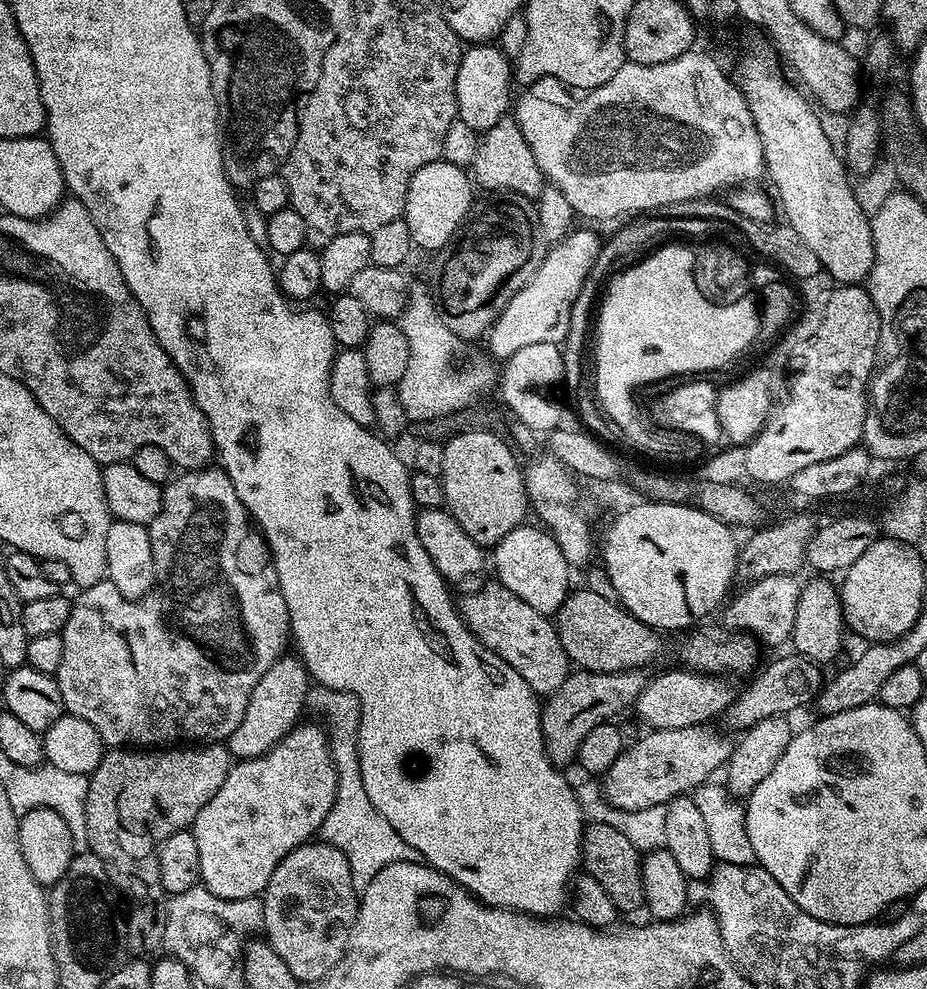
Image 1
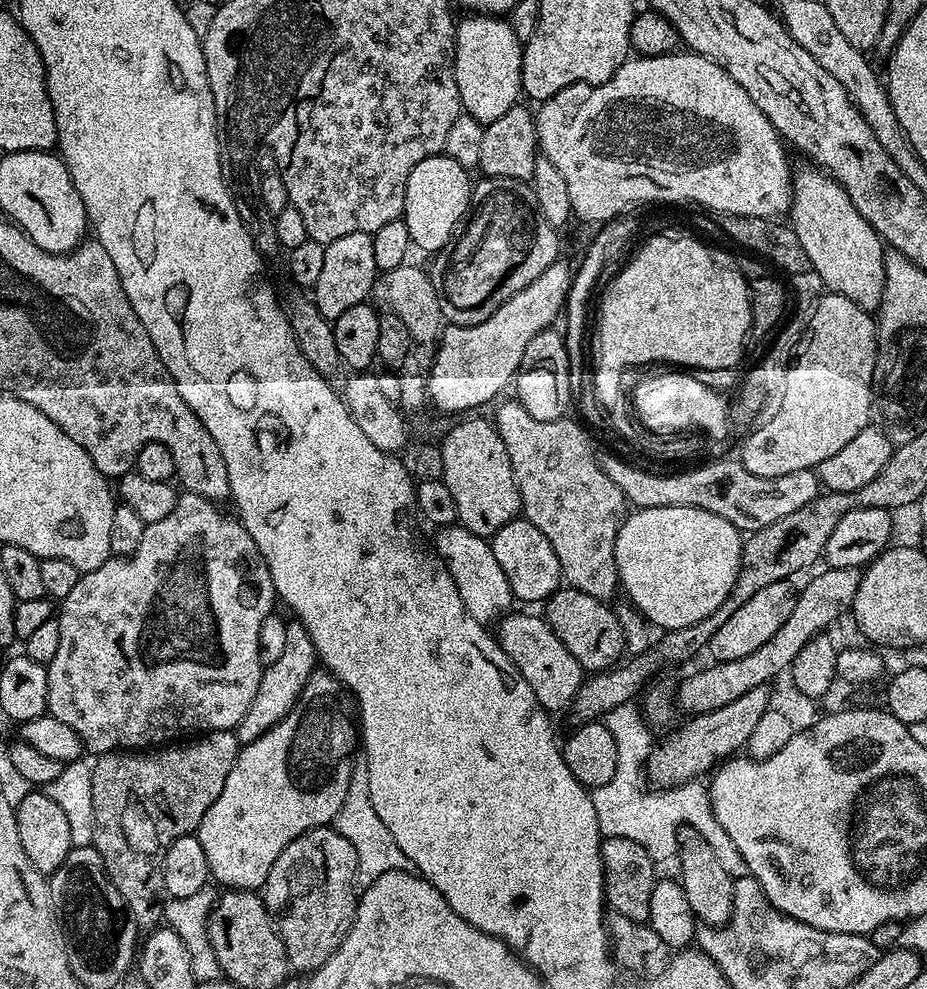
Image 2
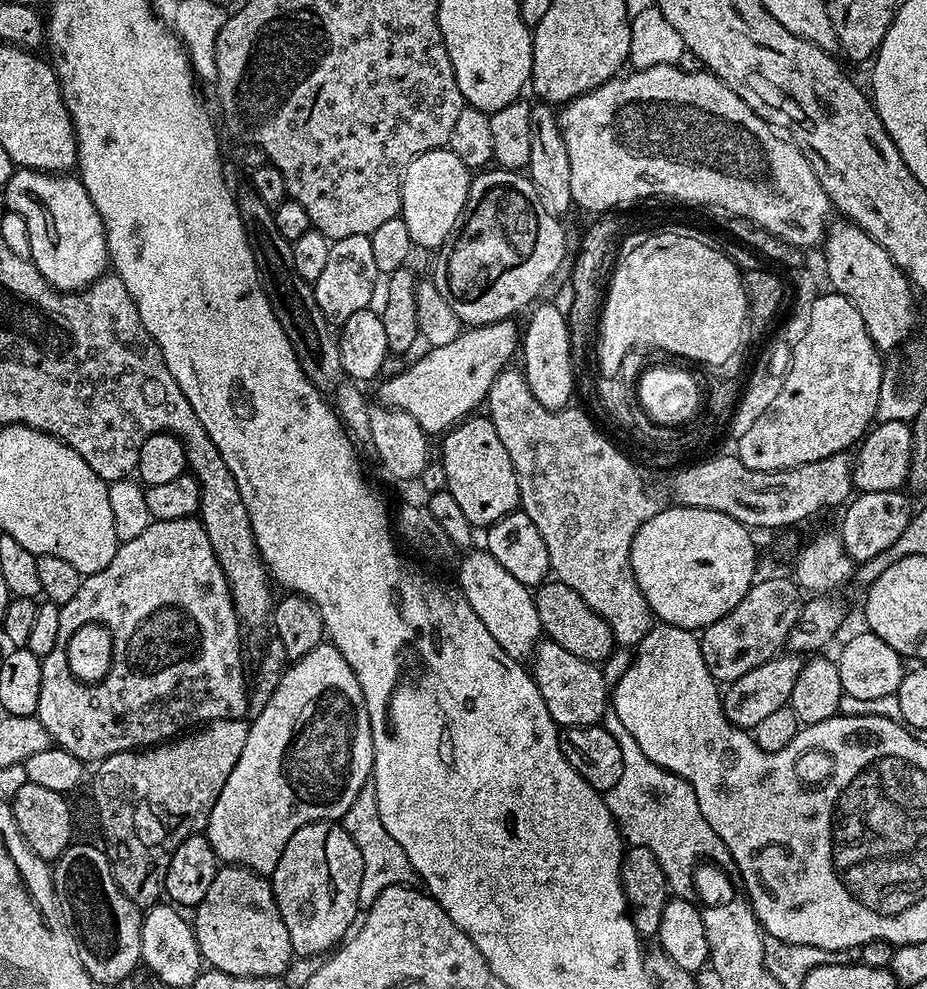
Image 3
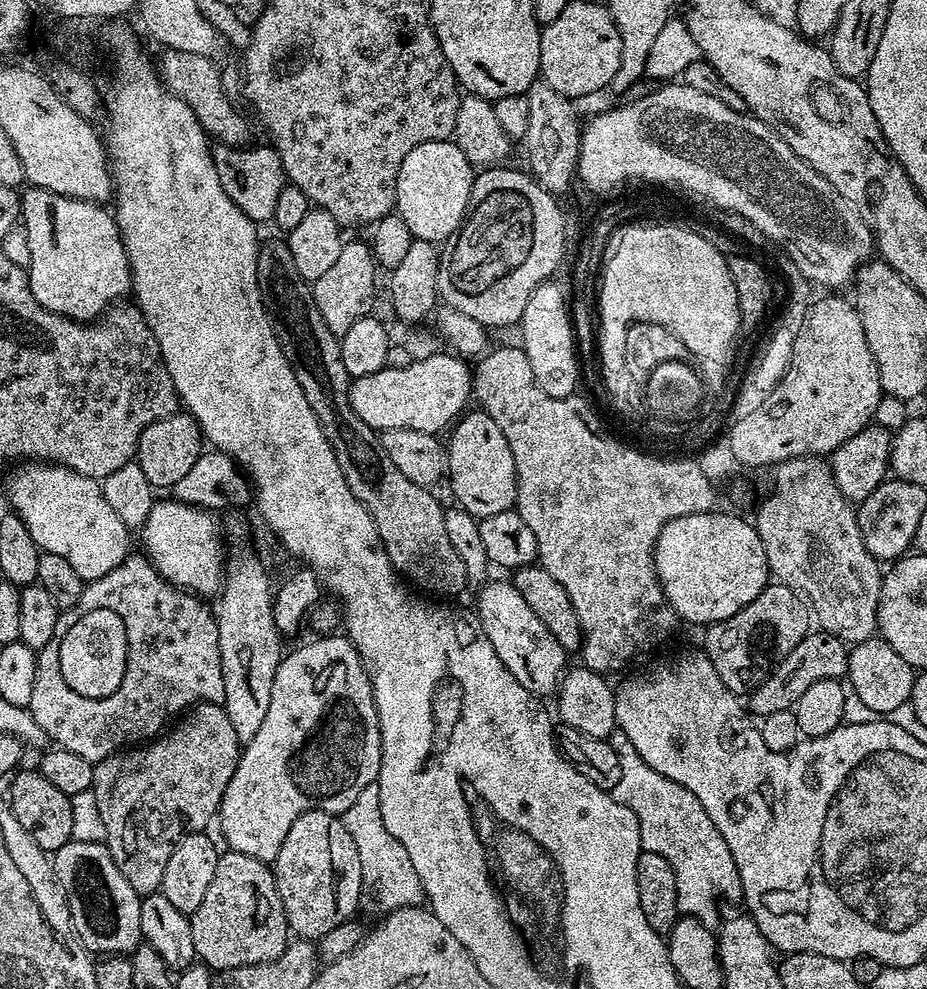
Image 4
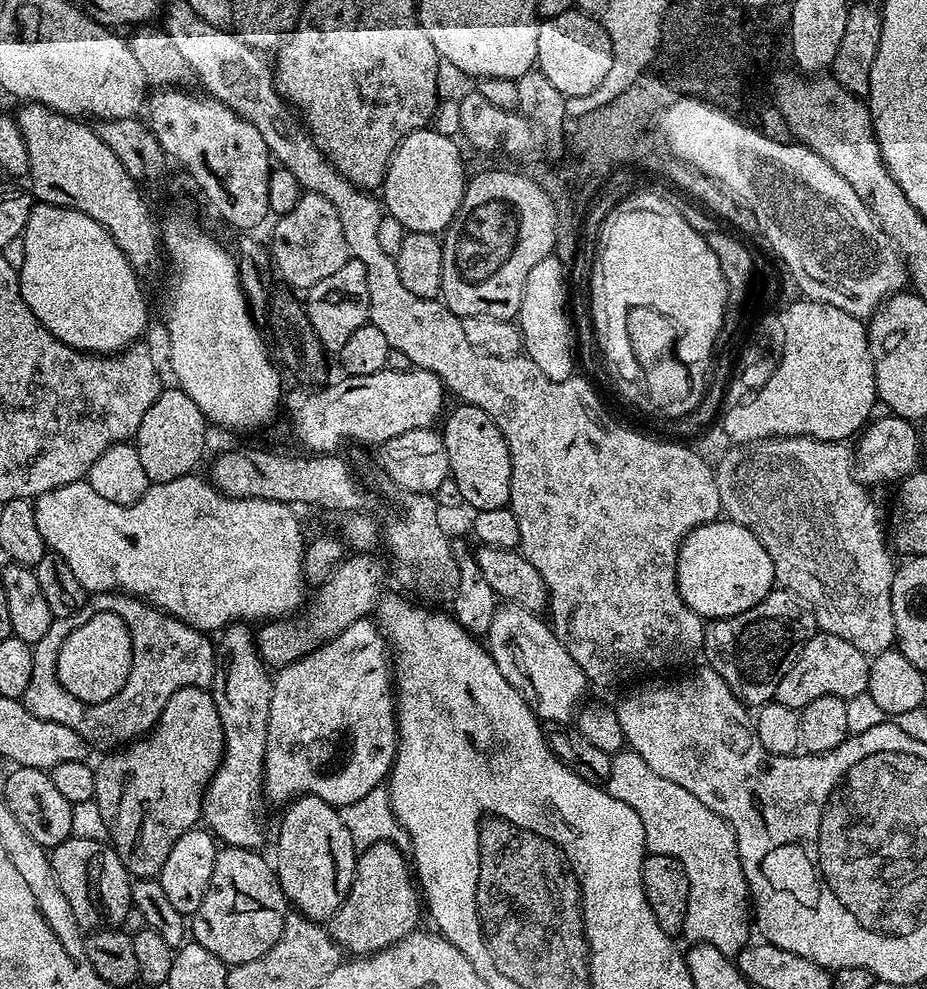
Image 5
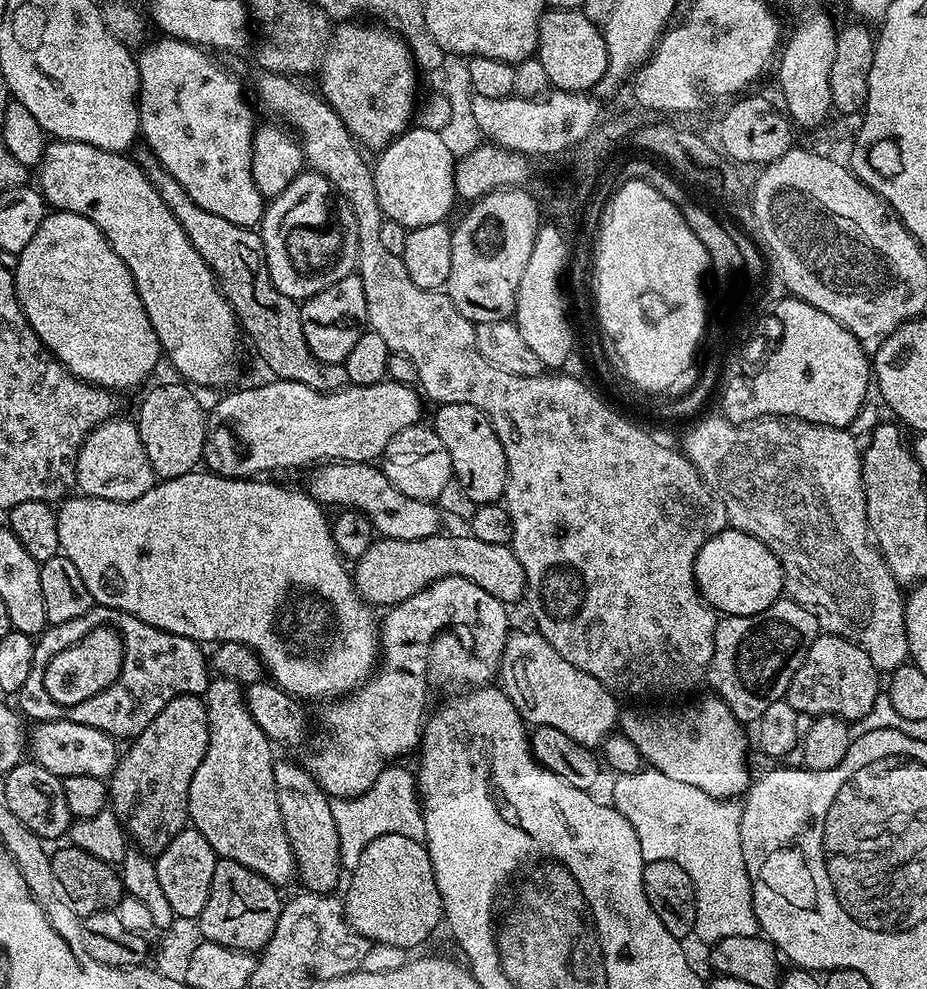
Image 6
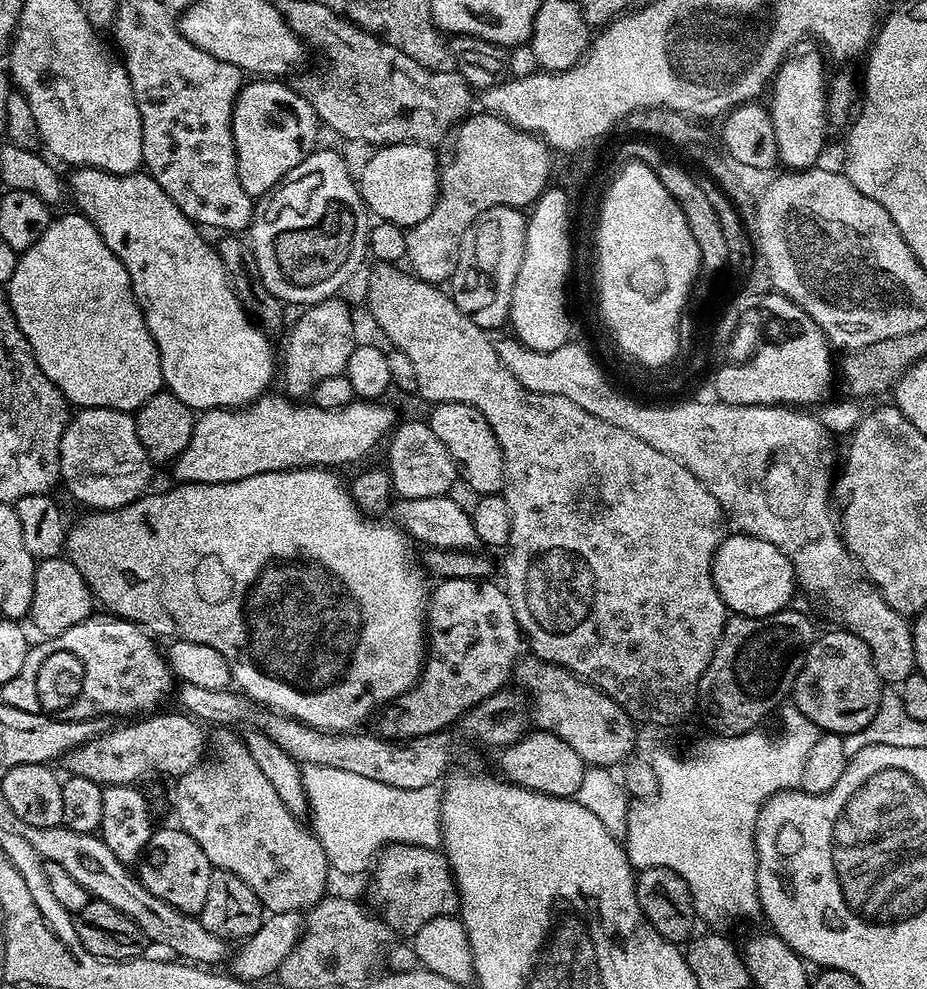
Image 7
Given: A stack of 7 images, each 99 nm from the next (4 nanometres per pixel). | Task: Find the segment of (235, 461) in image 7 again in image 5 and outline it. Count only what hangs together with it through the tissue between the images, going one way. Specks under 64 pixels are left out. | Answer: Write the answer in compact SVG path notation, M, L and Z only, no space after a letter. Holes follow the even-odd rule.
M412 367L409 372L395 372L385 368L382 372L365 376L344 376L341 381L340 385L329 383L319 390L300 390L304 392L292 392L289 396L287 393L286 412L288 408L288 420L292 423L292 432L296 435L298 443L308 447L305 449L309 453L335 453L339 449L336 447L339 446L343 436L349 436L350 439L356 440L352 442L360 446L369 446L368 444L379 446L385 444L390 438L398 438L398 434L406 434L415 428L433 427L445 411L446 389L444 383L434 374L421 368Z

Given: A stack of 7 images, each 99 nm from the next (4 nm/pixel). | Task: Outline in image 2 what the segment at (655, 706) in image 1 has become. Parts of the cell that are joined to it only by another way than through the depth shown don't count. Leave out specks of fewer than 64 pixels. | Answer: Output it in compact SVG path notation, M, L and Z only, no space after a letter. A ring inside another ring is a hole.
M825 567L823 571L804 589L799 589L794 610L790 610L790 618L784 623L782 630L778 630L778 634L770 638L770 642L754 650L754 654L746 654L746 658L709 663L709 668L704 668L681 682L680 689L676 692L676 700L688 714L718 710L729 702L734 702L734 698L742 698L742 694L746 694L746 690L754 690L754 686L771 685L777 674L791 668L794 658L798 658L798 653L802 646L806 646L806 642L827 633L828 627L843 612L845 615L851 609L858 594L861 569Z

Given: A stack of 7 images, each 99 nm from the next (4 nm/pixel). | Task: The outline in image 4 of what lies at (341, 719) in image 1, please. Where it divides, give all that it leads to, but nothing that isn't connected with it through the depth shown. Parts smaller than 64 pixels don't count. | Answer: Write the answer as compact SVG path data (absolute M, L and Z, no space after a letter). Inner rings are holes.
M379 783L366 786L358 798L354 798L351 804L343 813L342 819L346 826L346 834L350 834L350 839L354 841L354 847L358 850L358 862L362 862L362 878L367 895L372 895L376 901L372 908L379 914L387 914L399 908L414 908L425 903L426 897L424 887L420 885L420 879L414 870L414 862L410 862L410 854L406 854L406 846L386 830L386 822L382 822L382 806L380 805Z

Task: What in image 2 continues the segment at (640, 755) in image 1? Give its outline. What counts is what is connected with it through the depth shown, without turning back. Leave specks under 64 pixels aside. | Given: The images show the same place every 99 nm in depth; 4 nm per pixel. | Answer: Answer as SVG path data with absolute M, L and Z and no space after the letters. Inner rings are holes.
M769 685L754 686L754 690L746 690L742 698L734 698L734 702L727 706L693 715L689 724L674 729L672 736L653 747L646 765L647 779L657 789L674 788L703 777L703 772L711 773L717 765L737 755L747 745L750 734L754 734L754 726L758 726L758 718L768 712L772 695Z

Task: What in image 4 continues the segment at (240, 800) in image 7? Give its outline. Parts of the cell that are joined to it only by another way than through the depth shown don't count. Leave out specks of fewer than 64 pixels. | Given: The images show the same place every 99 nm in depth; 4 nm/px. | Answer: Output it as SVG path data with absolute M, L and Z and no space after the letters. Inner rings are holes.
M229 511L227 516L224 579L215 601L217 604L214 604L214 615L218 626L222 678L226 686L223 706L234 726L234 734L238 734L241 742L247 742L258 734L270 707L270 690L282 659L282 633L274 622L272 609L274 580L272 584L263 562L248 545L248 524L240 517L243 515L239 511Z

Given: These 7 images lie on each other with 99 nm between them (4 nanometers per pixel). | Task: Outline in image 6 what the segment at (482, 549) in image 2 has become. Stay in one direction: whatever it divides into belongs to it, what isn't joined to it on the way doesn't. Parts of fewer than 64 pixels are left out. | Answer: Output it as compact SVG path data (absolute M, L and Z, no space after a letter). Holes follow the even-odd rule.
M513 631L502 650L498 673L502 691L511 698L518 714L528 726L554 726L570 734L574 742L595 749L603 745L618 724L617 697L598 678L578 670L546 642L539 632ZM504 683L504 684L503 684Z

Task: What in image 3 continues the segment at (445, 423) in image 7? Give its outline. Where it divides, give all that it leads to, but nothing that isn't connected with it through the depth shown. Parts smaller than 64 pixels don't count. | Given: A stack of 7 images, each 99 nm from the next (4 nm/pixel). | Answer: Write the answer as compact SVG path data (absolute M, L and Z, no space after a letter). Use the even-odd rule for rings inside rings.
M472 414L459 421L443 437L447 492L454 494L458 510L470 518L473 529L484 530L498 523L506 514L517 511L520 503L518 478L498 430L494 430L491 420L484 414Z

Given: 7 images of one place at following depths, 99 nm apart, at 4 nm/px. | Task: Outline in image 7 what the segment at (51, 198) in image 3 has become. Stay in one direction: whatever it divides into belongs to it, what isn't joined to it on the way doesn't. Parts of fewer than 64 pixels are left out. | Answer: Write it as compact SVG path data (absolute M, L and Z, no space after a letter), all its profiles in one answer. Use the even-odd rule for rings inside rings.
M79 211L57 215L46 226L42 238L19 253L6 291L14 318L30 342L30 350L46 378L62 390L69 405L82 408L112 408L135 413L164 388L158 346L144 321L126 266L102 242L102 234Z

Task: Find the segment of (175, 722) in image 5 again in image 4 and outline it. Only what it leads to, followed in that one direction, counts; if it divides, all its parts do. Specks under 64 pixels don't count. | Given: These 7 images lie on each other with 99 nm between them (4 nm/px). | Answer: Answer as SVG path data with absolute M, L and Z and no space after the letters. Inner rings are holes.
M201 702L195 705L175 727L167 734L161 735L143 746L132 746L127 750L115 752L113 756L107 756L107 758L100 760L94 766L94 778L92 779L90 796L96 799L96 812L100 815L101 822L104 823L105 838L103 837L103 839L106 841L108 853L114 858L118 870L122 870L122 878L126 878L126 882L130 882L130 886L134 886L134 890L142 898L159 893L162 873L166 870L166 862L170 862L170 854L174 854L174 846L178 846L178 842L182 842L182 838L186 838L190 834L205 831L209 827L207 824L211 820L213 823L217 819L220 803L222 802L222 794L226 794L226 786L230 786L230 778L234 778L234 770L238 766L242 751L242 742L238 738L238 734L234 734L234 726L230 723L230 718L226 714L223 704L205 704Z

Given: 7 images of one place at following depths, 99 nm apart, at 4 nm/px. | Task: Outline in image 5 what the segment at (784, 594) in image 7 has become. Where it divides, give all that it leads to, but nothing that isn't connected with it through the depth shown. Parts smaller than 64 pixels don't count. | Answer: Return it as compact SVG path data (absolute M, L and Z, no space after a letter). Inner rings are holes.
M717 518L695 528L681 542L676 581L684 604L711 622L725 620L728 616L750 610L750 606L758 606L758 602L773 591L776 575L770 554L766 554L762 542L758 542L746 526L727 518Z

